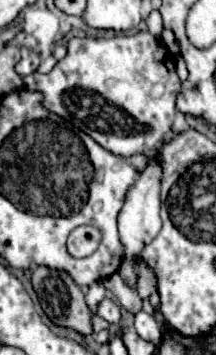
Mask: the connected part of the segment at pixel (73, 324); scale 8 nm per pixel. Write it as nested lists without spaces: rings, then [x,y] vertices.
[[[36,267],[32,285],[38,293],[44,313],[62,327],[70,327],[82,335],[92,333],[92,313],[84,301],[84,293],[66,271]]]

